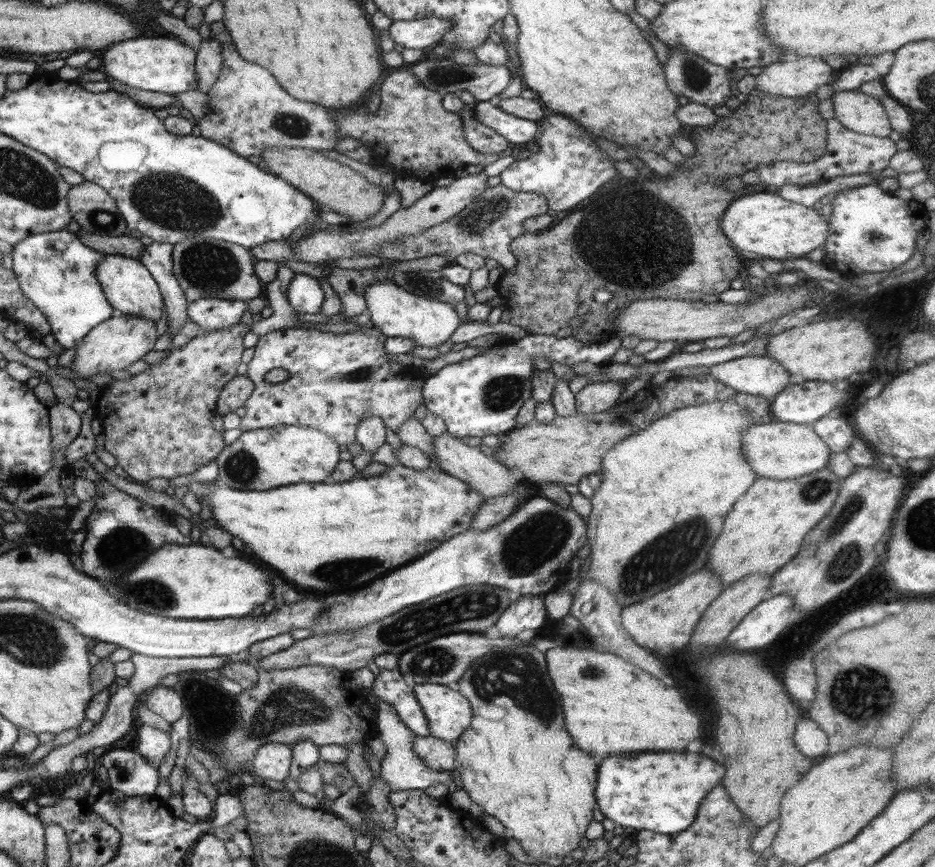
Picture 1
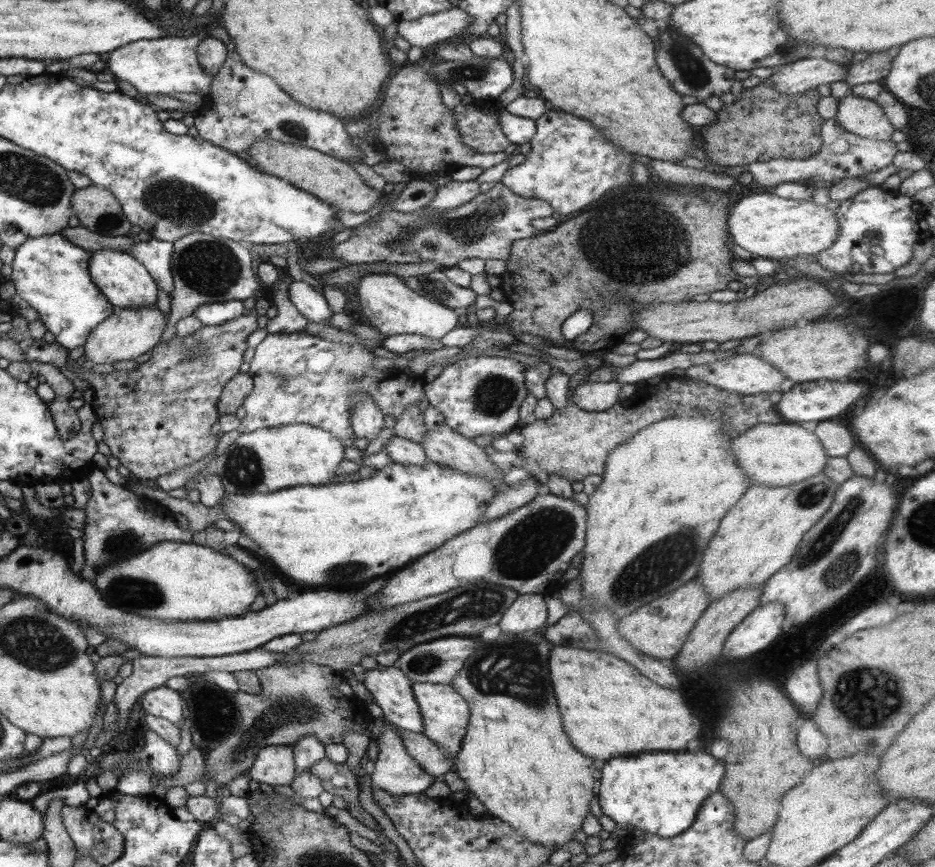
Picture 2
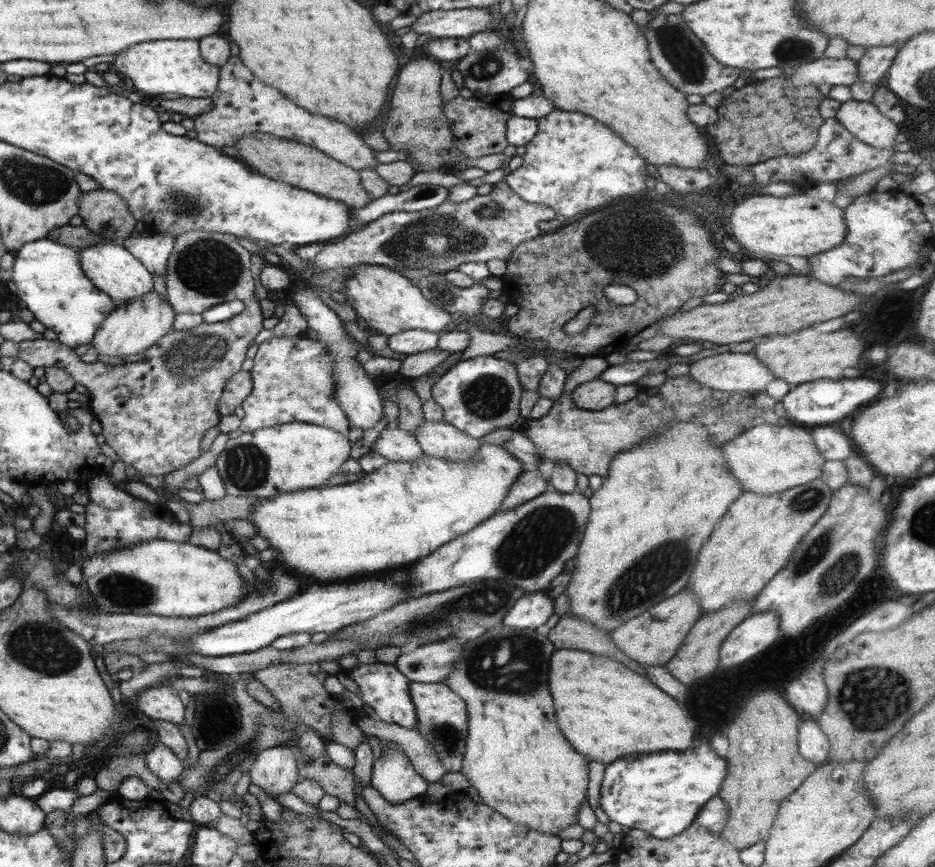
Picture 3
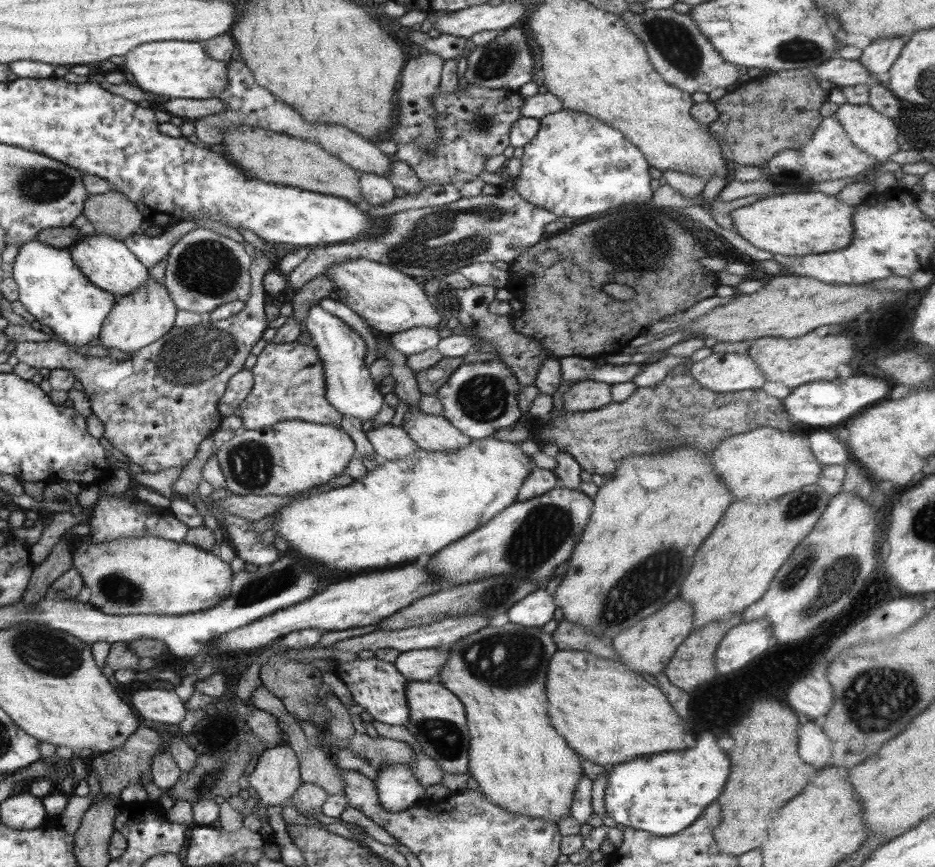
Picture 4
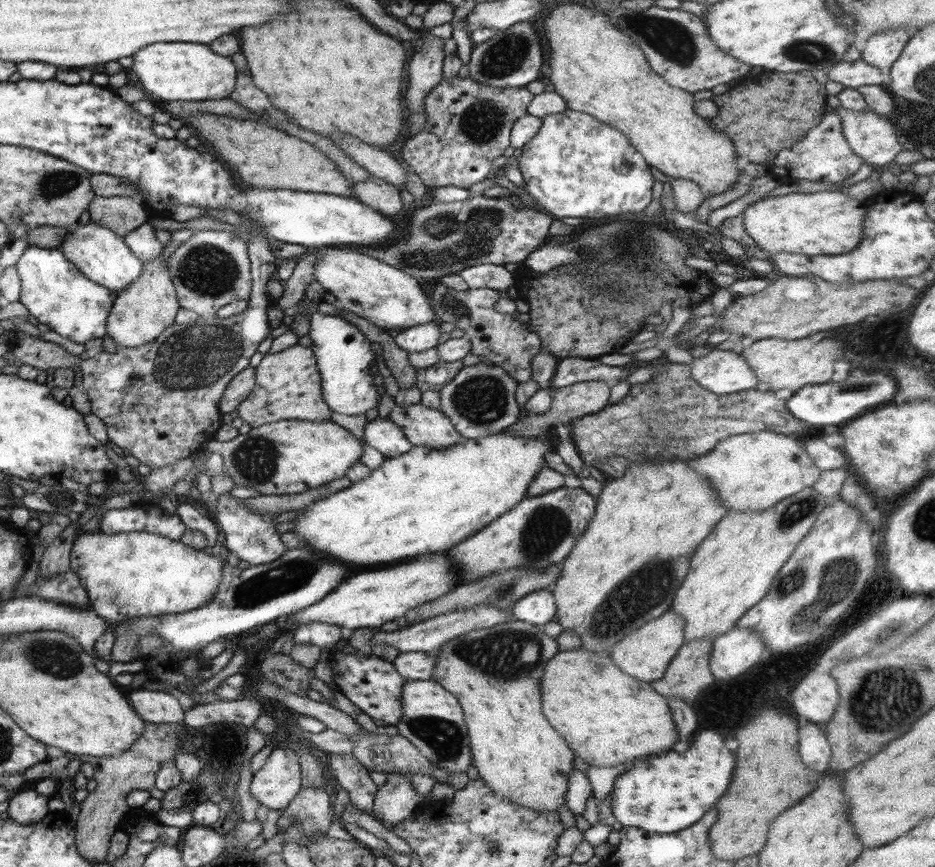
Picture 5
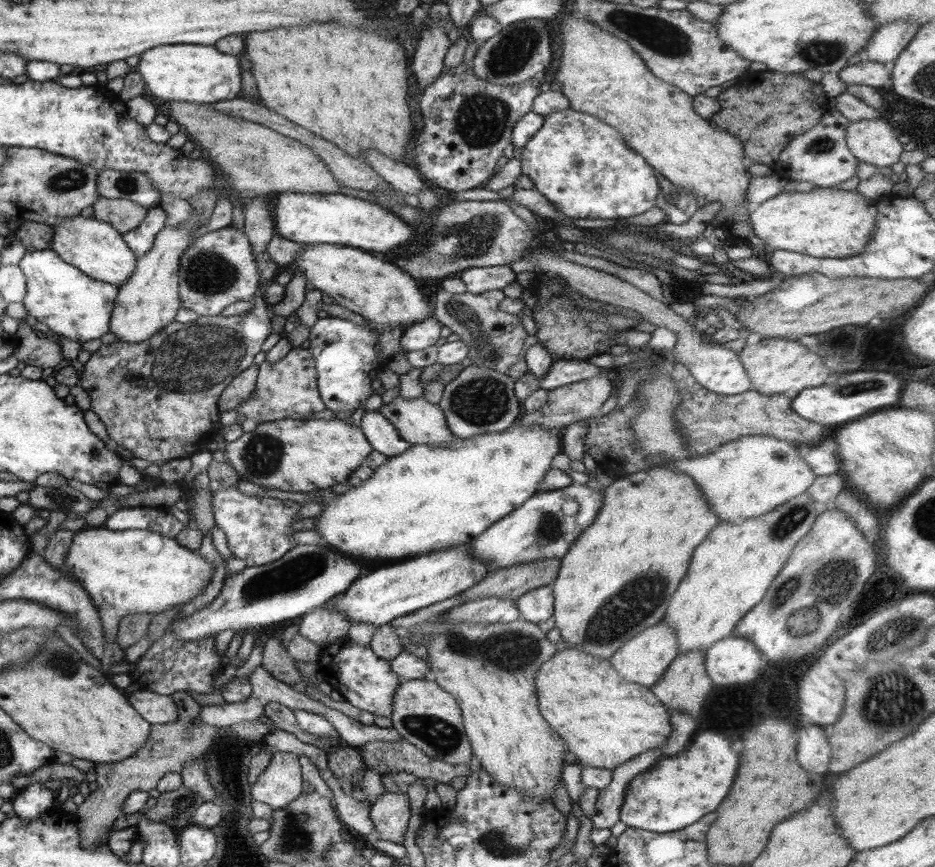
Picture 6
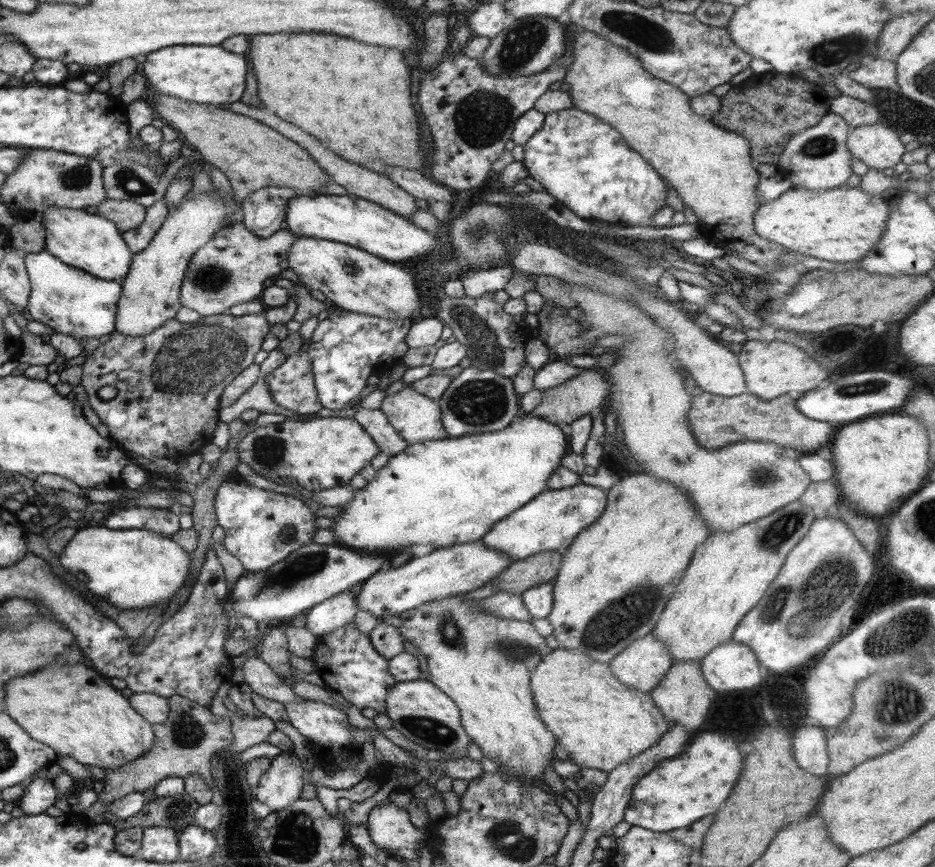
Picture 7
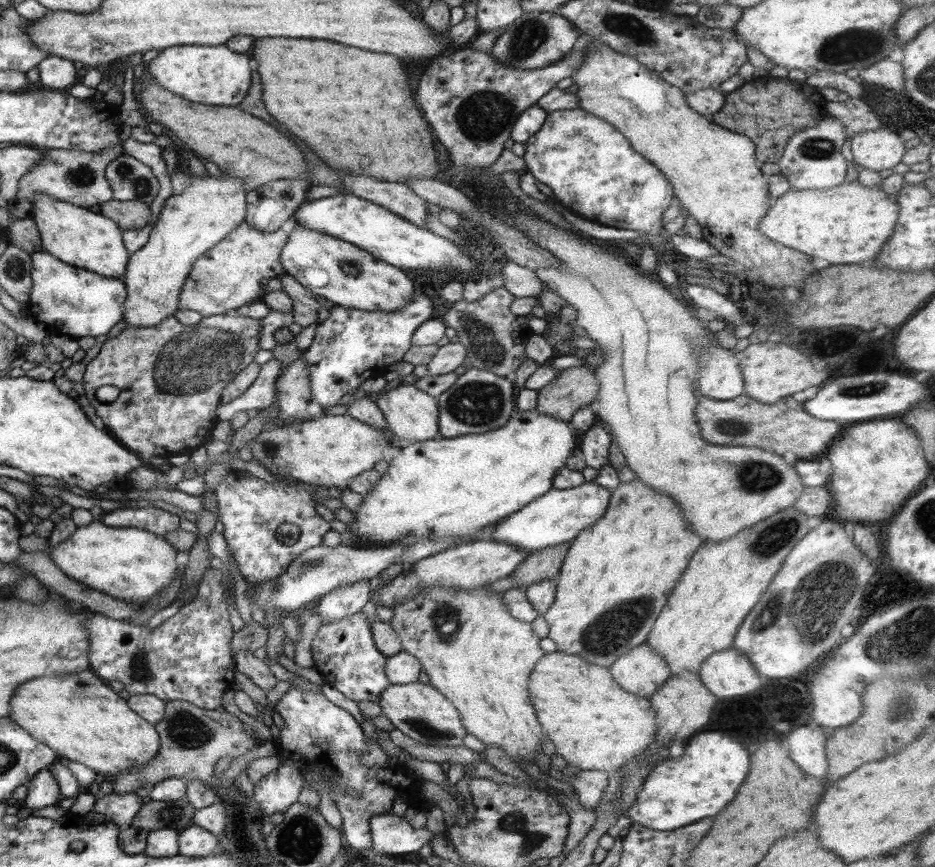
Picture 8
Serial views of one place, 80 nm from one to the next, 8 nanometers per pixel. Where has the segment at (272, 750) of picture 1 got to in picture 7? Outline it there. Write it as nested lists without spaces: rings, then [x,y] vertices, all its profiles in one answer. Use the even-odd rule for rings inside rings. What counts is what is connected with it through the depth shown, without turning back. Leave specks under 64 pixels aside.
[[[280,753],[271,758],[270,767],[261,775],[254,798],[278,812],[302,798],[305,784],[306,772],[295,753]]]

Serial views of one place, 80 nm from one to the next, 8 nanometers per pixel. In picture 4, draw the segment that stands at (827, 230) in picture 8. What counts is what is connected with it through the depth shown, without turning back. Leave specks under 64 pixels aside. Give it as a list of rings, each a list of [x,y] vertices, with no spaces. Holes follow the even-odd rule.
[[[801,190],[797,193],[784,193],[774,197],[762,197],[756,204],[748,204],[730,212],[737,233],[760,250],[774,255],[806,256],[806,254],[824,254],[846,248],[853,237],[853,210],[855,205],[846,204],[837,195],[826,195],[822,192]]]

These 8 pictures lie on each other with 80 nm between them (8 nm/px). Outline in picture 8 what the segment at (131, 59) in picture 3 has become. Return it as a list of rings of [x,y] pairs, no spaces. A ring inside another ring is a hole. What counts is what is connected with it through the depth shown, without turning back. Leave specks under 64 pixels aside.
[[[225,45],[219,46],[172,46],[164,49],[148,64],[153,80],[166,86],[172,94],[182,94],[197,104],[232,107],[240,105],[250,88],[252,64],[249,54],[238,54]]]

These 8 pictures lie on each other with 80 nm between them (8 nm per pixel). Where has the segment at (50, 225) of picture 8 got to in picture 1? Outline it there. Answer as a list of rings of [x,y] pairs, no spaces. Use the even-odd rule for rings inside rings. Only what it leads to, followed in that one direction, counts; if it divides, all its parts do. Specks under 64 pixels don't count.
[[[105,255],[98,266],[97,274],[109,302],[116,308],[117,313],[135,314],[153,322],[158,322],[162,318],[162,309],[165,307],[162,293],[148,267],[139,259]]]

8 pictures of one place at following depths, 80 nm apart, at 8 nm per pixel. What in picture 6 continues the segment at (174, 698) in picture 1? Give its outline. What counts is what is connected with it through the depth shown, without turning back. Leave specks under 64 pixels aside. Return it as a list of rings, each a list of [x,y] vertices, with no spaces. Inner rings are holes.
[[[146,689],[131,693],[129,701],[151,724],[169,724],[179,717],[178,707],[171,695],[158,694]]]

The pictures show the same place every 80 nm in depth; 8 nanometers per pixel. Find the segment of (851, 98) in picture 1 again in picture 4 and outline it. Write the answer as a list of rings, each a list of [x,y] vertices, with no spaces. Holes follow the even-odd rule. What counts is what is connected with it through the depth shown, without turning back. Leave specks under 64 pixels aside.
[[[845,103],[838,107],[835,117],[850,140],[877,162],[888,161],[892,154],[900,150],[900,144],[896,141],[896,124],[875,108]]]

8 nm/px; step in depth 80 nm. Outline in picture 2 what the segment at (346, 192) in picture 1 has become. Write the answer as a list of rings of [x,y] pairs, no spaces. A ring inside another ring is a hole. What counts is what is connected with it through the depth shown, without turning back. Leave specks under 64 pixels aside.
[[[265,138],[255,142],[249,148],[254,166],[261,171],[288,181],[292,186],[313,194],[316,198],[328,202],[336,211],[348,211],[360,214],[372,210],[381,200],[383,192],[368,186],[368,183],[354,170],[354,167],[342,159],[324,154],[319,150],[296,144],[284,144],[278,140]]]

